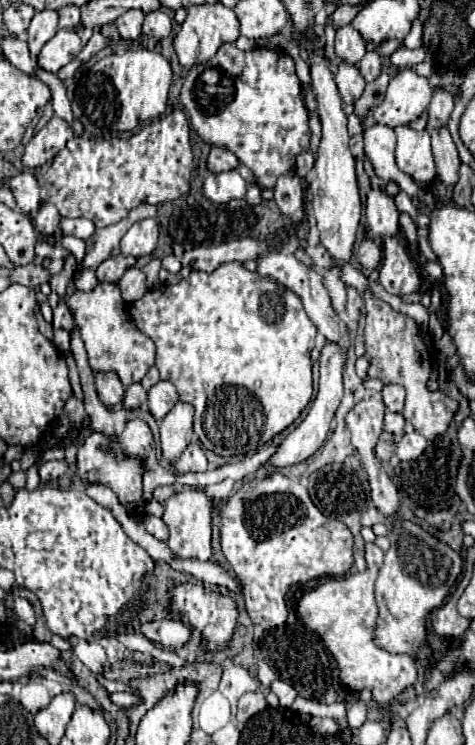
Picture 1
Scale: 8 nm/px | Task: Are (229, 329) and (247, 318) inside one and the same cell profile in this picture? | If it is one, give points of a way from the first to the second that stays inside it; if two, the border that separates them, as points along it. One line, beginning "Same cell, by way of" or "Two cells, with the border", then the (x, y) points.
Same cell, by way of (240, 333)

